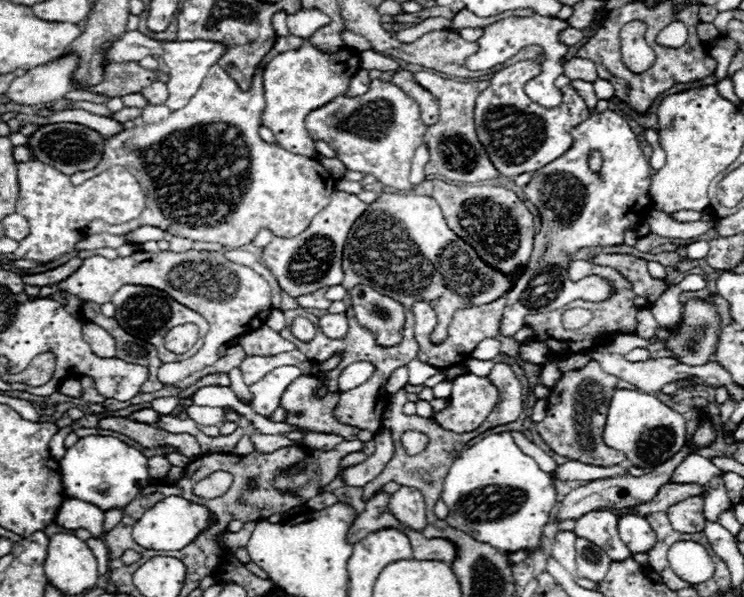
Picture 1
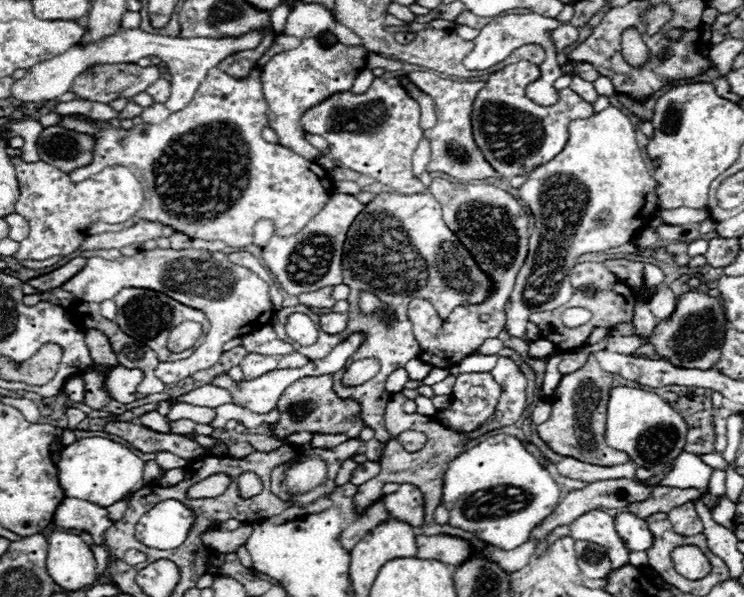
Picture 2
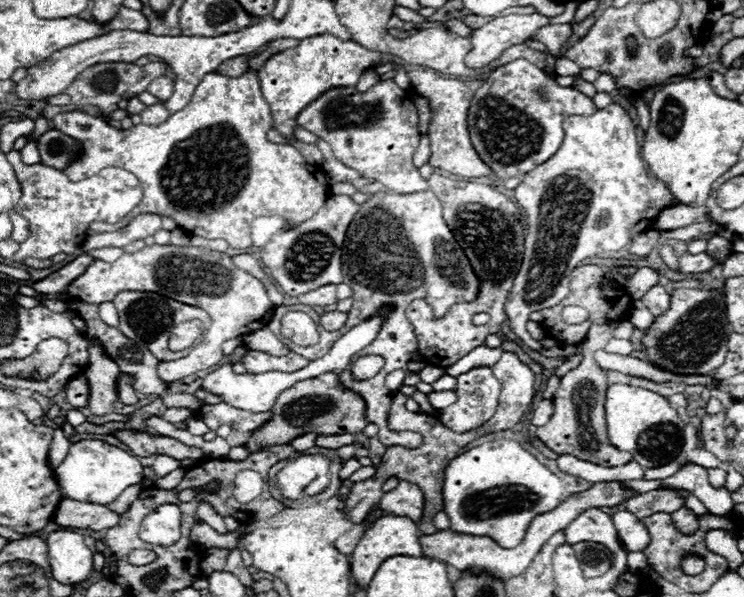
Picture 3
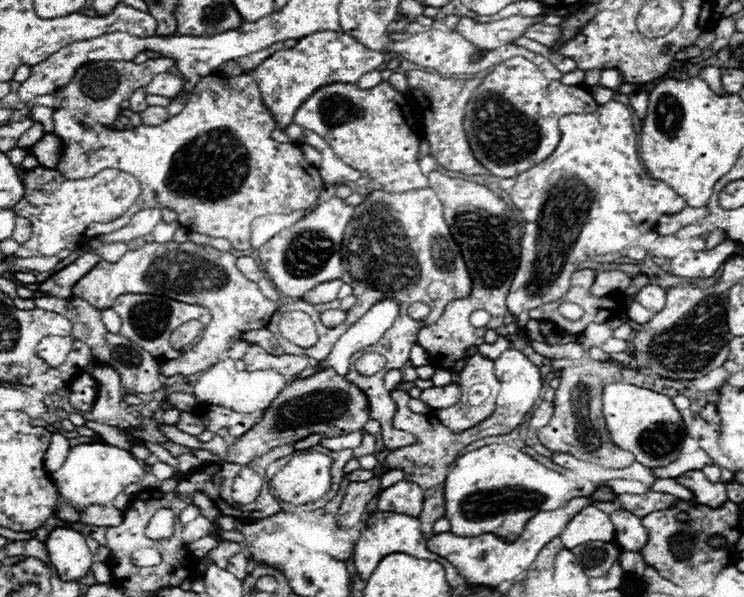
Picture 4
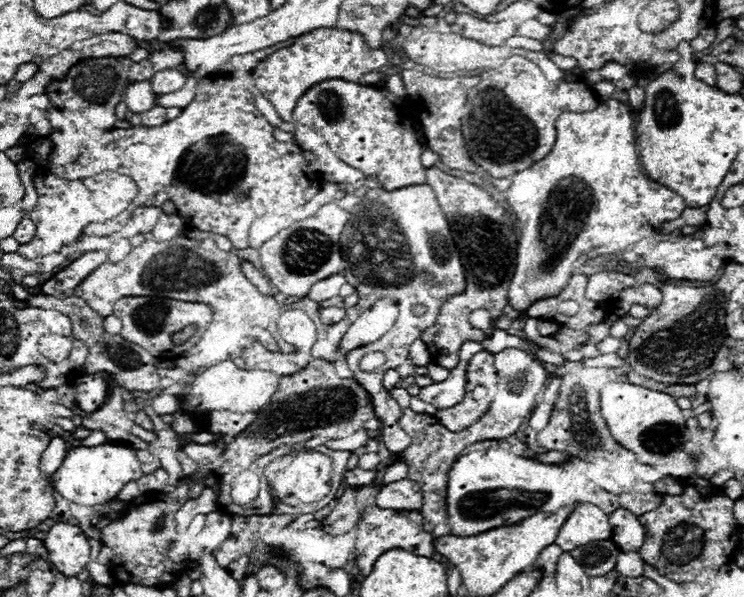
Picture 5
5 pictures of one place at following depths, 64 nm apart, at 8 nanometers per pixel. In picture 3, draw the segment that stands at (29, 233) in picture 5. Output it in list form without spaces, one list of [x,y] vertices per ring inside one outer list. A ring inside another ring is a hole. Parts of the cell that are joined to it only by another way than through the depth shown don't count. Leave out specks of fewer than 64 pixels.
[[[12,212],[12,224],[14,224],[14,228],[12,228],[12,236],[10,236],[10,238],[12,238],[14,242],[24,242],[24,240],[28,238],[28,234],[30,234],[30,230],[28,230],[28,220],[26,220],[24,216]]]

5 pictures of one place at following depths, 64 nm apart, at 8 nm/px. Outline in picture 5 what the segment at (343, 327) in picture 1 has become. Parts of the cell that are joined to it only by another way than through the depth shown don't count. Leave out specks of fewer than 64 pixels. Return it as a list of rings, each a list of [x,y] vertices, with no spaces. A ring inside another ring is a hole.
[[[322,308],[322,310],[320,310],[320,320],[322,320],[324,324],[336,324],[336,322],[340,322],[344,316],[346,316],[346,310],[344,310],[344,308]]]

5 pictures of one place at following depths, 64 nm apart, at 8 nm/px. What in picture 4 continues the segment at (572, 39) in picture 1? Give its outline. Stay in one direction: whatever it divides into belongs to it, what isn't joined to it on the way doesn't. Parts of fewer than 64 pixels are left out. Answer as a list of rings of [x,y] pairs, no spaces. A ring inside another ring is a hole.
[[[532,24],[530,28],[526,28],[524,36],[532,38],[532,40],[536,40],[536,42],[540,42],[540,44],[548,46],[548,48],[552,48],[552,46],[556,44],[556,40],[560,38],[560,30],[558,30],[558,26],[546,26],[546,24]]]

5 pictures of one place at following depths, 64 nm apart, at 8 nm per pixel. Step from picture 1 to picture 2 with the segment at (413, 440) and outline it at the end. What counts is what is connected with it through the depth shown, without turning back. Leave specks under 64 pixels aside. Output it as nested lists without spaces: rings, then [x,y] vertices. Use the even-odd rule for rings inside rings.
[[[406,431],[398,436],[398,442],[408,450],[408,452],[416,452],[424,446],[426,442],[426,436],[423,433],[417,431]]]

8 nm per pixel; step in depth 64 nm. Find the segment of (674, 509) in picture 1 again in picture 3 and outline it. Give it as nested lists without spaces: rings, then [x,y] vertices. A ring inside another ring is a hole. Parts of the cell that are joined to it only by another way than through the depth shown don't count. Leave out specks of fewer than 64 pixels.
[[[686,506],[672,512],[672,520],[676,522],[676,526],[680,526],[680,530],[684,530],[684,534],[692,534],[692,530],[696,530],[696,526],[698,526],[696,514]]]

